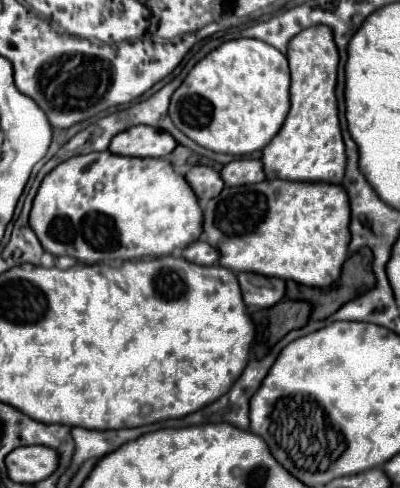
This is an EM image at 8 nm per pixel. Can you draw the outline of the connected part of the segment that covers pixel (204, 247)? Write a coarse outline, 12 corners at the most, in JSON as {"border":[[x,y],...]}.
{"border":[[198,239],[184,249],[184,259],[214,265],[220,251]]}

